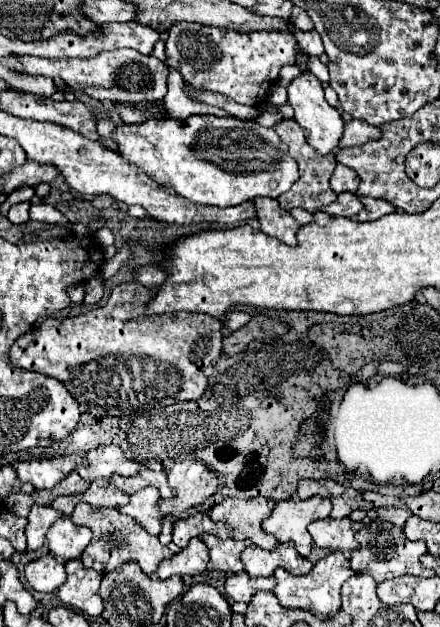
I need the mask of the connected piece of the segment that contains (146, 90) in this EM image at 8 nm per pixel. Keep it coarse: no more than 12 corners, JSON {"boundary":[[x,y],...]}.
{"boundary":[[136,50],[20,56],[96,100],[162,102],[168,66]]}

